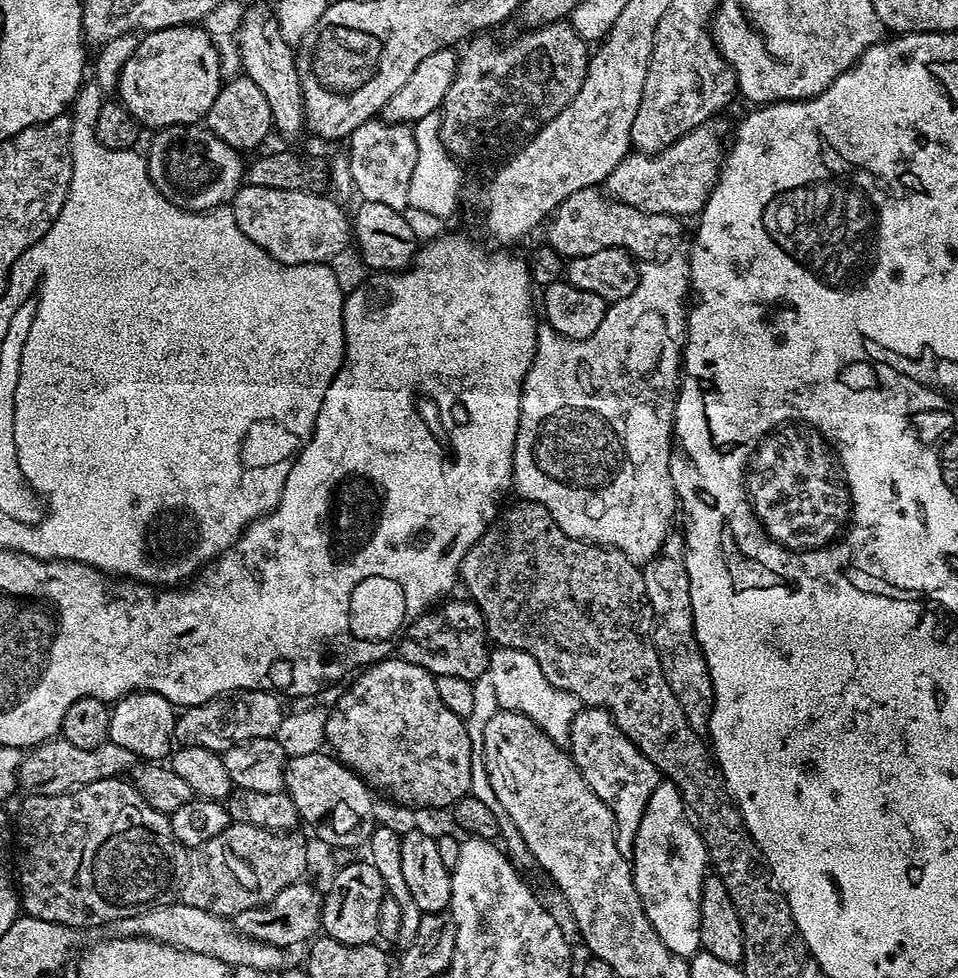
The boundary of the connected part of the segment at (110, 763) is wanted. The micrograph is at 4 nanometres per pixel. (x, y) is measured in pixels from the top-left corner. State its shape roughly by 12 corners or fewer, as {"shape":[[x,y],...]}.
{"shape":[[63,738],[21,759],[18,784],[57,796],[123,777],[138,757],[109,742],[81,750]]}

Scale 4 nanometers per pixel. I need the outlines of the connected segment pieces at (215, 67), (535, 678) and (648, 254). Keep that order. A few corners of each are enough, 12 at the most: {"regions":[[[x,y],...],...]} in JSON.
{"regions":[[[196,24],[141,35],[118,100],[145,129],[200,124],[220,93]],[[493,647],[486,674],[503,711],[569,747],[580,699],[522,650]],[[578,190],[546,221],[563,258],[679,249],[681,221]]]}

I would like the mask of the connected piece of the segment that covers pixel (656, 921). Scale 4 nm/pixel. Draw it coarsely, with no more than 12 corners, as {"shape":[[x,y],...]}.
{"shape":[[666,779],[630,857],[650,926],[701,951],[708,848]]}

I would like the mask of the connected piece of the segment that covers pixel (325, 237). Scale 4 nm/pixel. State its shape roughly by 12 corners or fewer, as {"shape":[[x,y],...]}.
{"shape":[[245,183],[238,230],[283,264],[332,262],[353,239],[333,197]]}

